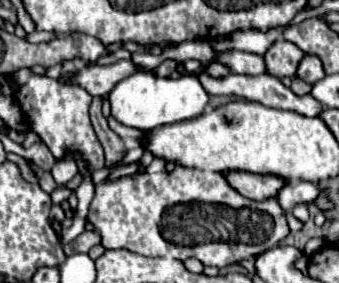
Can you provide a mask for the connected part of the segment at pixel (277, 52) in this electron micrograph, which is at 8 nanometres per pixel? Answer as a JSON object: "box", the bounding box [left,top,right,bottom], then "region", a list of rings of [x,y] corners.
{"box":[263,37,303,77],"region":[[[279,37],[263,55],[265,59],[265,71],[269,75],[275,77],[293,77],[301,59],[303,59],[303,51],[299,51],[299,47],[295,47],[295,43],[285,41],[283,37]]]}

